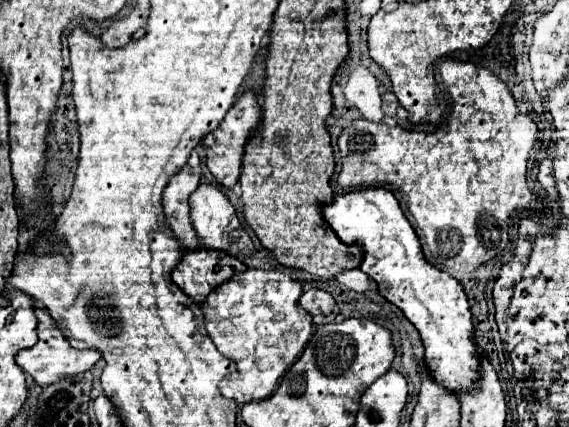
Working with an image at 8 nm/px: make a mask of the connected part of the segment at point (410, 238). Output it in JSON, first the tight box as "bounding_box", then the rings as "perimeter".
{"bounding_box":[324,189,478,393],"perimeter":[[[364,189],[364,191],[336,195],[330,205],[324,205],[324,219],[336,231],[340,241],[344,241],[348,245],[356,243],[362,247],[360,269],[378,283],[380,295],[386,297],[390,303],[394,303],[398,309],[402,309],[404,315],[420,331],[420,337],[422,337],[422,343],[426,349],[424,363],[428,365],[432,377],[436,381],[444,383],[444,387],[448,387],[448,391],[460,393],[462,389],[468,389],[476,381],[476,375],[478,375],[478,349],[472,341],[474,327],[472,327],[472,313],[470,313],[466,293],[452,275],[426,263],[420,241],[418,241],[412,225],[404,217],[396,197],[386,189]]]}

